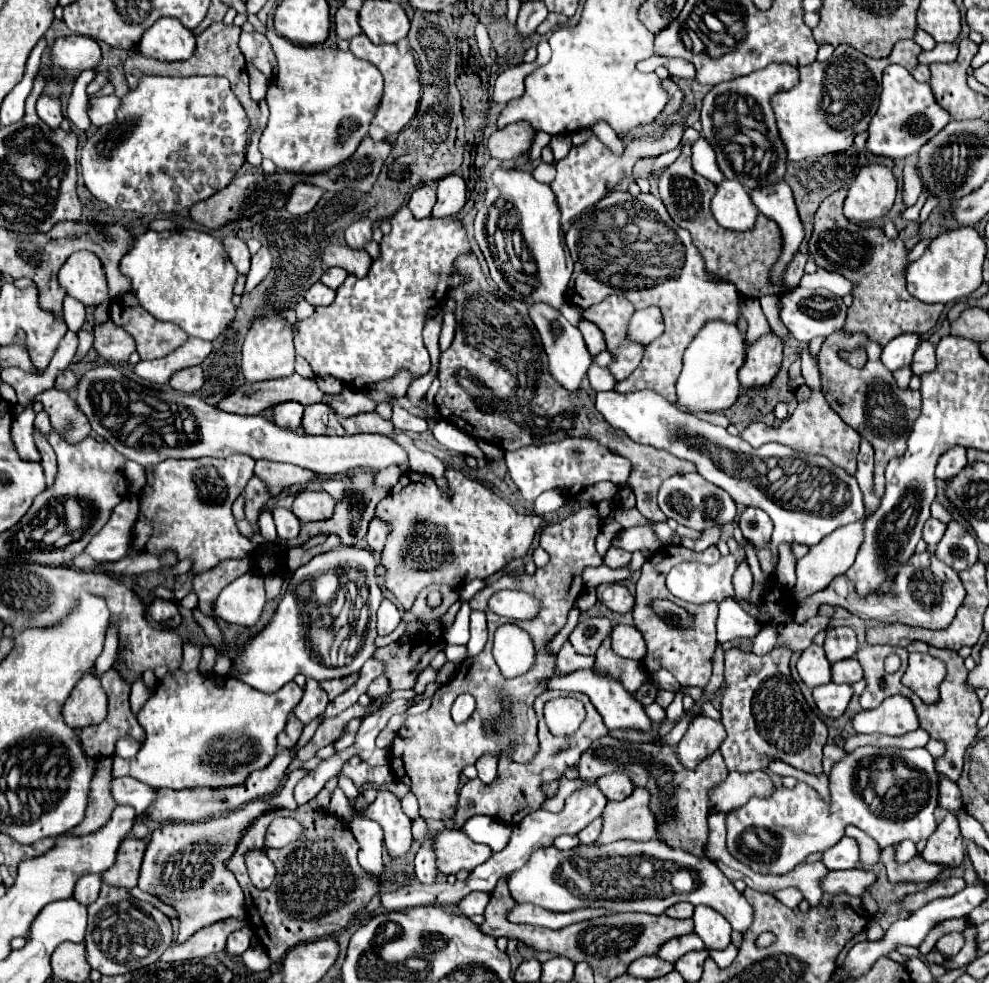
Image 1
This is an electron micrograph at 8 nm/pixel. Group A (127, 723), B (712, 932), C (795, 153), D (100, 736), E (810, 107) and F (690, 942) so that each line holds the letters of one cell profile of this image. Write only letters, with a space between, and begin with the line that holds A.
A D
B
C E
F

